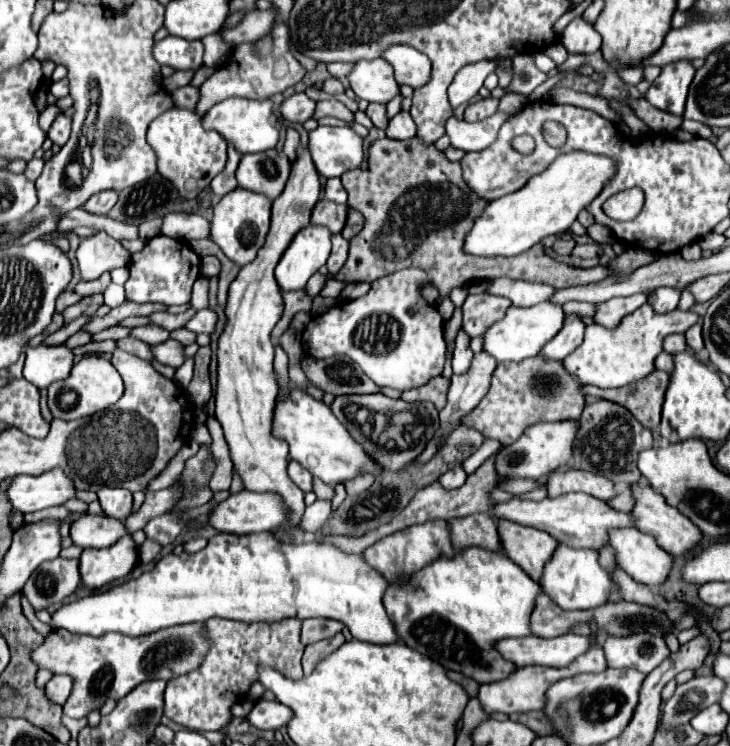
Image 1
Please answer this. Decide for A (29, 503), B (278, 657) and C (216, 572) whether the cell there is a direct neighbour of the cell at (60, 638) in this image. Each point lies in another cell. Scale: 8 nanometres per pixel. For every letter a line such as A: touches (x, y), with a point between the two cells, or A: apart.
A: apart
B: touches (200, 659)
C: touches (122, 633)

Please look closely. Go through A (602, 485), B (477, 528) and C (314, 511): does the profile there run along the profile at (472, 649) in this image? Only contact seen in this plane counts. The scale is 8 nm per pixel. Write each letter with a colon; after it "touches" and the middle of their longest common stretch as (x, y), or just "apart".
A: apart
B: touches (479, 547)
C: apart

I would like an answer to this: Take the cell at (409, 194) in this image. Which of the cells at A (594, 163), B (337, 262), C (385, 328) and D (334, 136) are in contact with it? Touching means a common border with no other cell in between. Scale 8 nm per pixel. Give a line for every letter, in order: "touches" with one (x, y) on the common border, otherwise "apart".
A: touches (491, 256)
B: touches (346, 259)
C: touches (403, 270)
D: touches (349, 170)

